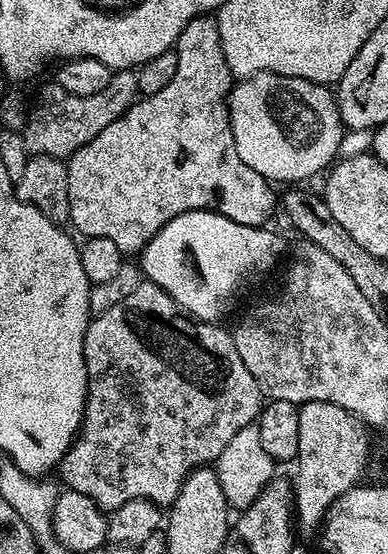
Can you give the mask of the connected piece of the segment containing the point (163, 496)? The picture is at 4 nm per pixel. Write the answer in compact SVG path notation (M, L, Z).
M140 282L139 285L127 297L123 297L121 302L110 306L109 310L96 315L88 324L85 330L85 342L83 343L83 353L85 354L85 366L87 367L87 401L83 411L83 423L79 426L79 435L75 437L74 442L69 446L69 450L63 456L61 473L63 472L62 483L67 488L77 490L89 498L101 509L110 510L117 506L125 506L125 502L133 502L133 498L145 498L153 501L160 506L169 506L177 498L181 486L185 482L187 475L200 466L210 465L219 459L221 450L229 446L229 441L237 435L237 430L245 426L256 423L261 407L261 397L257 382L253 382L253 374L249 374L247 361L240 345L236 343L233 346L223 346L223 356L209 350L197 332L185 330L177 324L175 315L181 311L178 304L173 306L173 316L163 316L145 308L139 308L137 304L141 300L137 298L149 298L149 302L175 302L175 300L166 293L159 285L150 282Z

